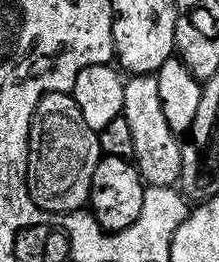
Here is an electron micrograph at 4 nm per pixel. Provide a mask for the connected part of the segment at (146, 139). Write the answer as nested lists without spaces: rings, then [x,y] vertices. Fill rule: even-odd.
[[[135,75],[130,80],[125,84],[122,117],[133,130],[134,164],[148,186],[166,189],[178,186],[183,176],[183,145],[165,119],[165,111],[161,107],[161,90],[157,87],[157,76]]]

